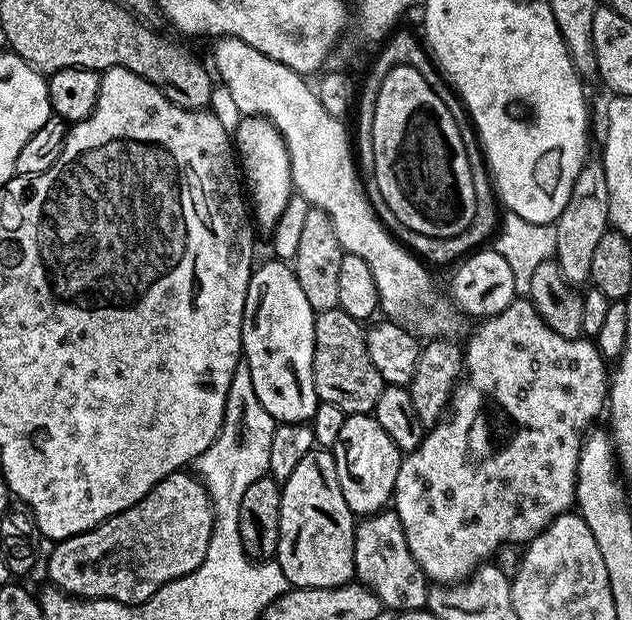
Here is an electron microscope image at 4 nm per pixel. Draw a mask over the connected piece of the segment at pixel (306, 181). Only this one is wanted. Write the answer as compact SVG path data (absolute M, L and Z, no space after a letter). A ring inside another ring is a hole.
M223 36L215 39L213 71L220 79L221 87L232 94L236 106L240 106L243 116L263 116L271 120L276 130L284 138L288 146L288 158L292 170L293 191L305 198L313 207L319 208L332 222L336 230L336 238L340 238L343 253L351 252L356 258L364 258L372 270L372 278L376 278L376 290L380 301L380 312L387 320L401 324L409 332L419 338L446 338L458 328L460 313L453 303L438 293L434 280L430 277L431 269L419 260L409 248L398 243L380 219L375 205L366 195L363 182L359 179L359 169L356 167L356 156L352 151L352 136L346 133L346 124L332 118L324 106L320 106L317 91L306 85L307 77L301 72L294 72L288 66L268 58L268 54L260 54L256 46L248 46L248 42L240 42L240 38Z

